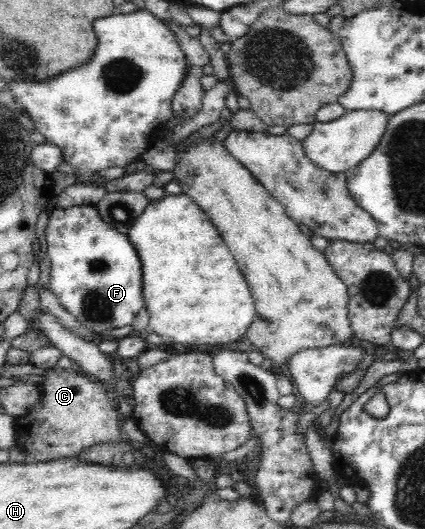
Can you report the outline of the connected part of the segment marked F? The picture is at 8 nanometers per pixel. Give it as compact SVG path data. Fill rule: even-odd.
M94 205L53 209L44 234L51 260L50 290L63 308L95 334L133 323L145 301L140 258L128 236L107 226Z

